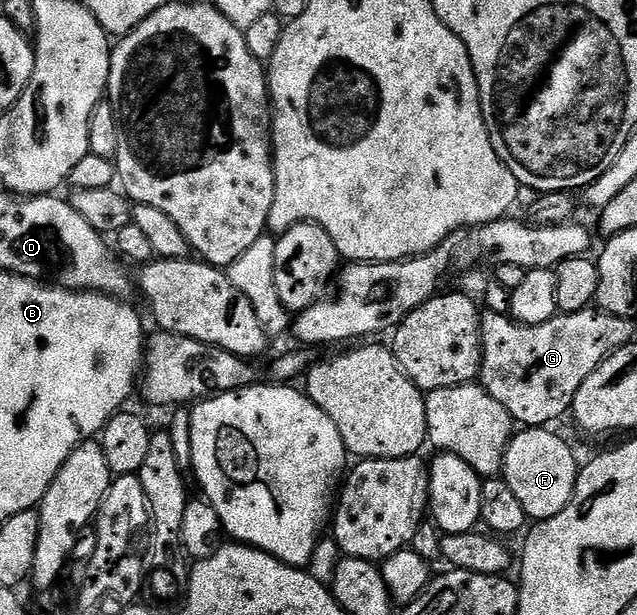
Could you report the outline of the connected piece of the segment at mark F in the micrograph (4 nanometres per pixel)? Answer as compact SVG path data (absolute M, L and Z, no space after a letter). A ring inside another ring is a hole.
M546 426L541 428L523 427L521 430L515 431L501 470L501 475L508 482L508 486L512 486L512 494L516 494L516 498L524 506L527 517L534 522L552 518L556 514L560 514L560 510L569 506L580 471L580 460L574 457L573 450L556 433L550 431L554 430Z

